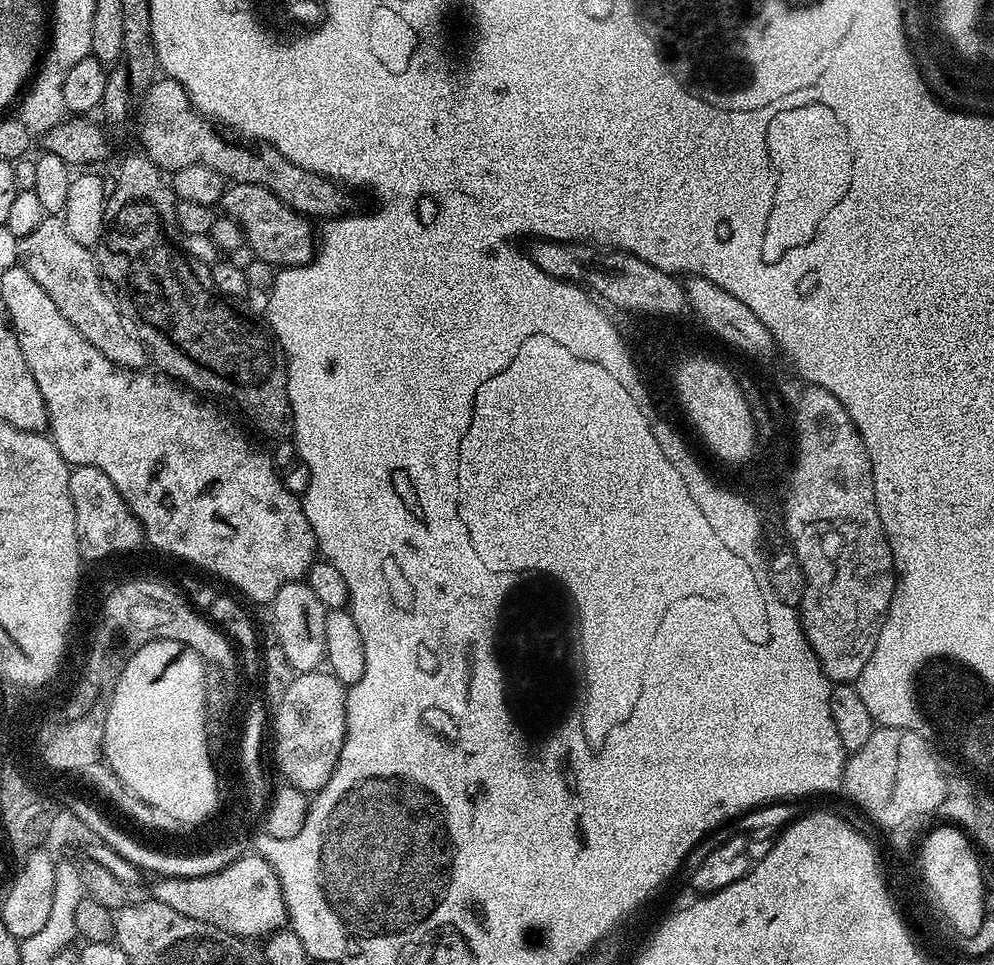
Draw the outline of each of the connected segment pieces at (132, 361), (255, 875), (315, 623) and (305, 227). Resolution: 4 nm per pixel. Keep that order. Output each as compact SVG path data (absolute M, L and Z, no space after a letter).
M46 216L42 219L44 220L34 230L19 239L19 265L42 286L47 296L58 306L62 316L104 357L120 368L126 368L129 371L145 369L150 360L147 348L141 342L141 338L137 335L135 329L128 323L128 319L121 311L119 303L109 292L96 264L95 253L72 237L61 217Z
M259 854L240 856L214 874L162 876L153 881L151 899L162 902L162 906L171 906L178 914L186 914L186 918L218 926L218 930L226 930L232 936L267 938L281 931L288 920L288 907L278 874Z
M295 580L278 590L278 594L270 602L272 608L272 628L276 631L275 643L279 644L282 654L286 654L286 662L290 662L293 673L317 671L325 663L326 654L326 618L329 609L322 606L322 601L314 595L314 590L306 582Z
M232 184L227 189L226 195L219 202L221 209L227 210L235 216L236 221L242 226L247 247L251 248L253 257L264 260L277 269L293 268L299 264L309 264L314 255L314 228L310 225L309 217L295 212L290 206L286 206L274 193L266 190L266 186L257 184Z

